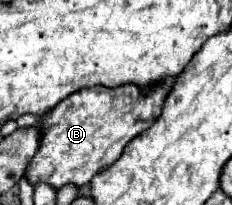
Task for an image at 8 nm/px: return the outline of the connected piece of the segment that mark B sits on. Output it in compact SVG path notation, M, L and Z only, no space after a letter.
M166 78L164 84L156 86L150 94L142 94L138 86L128 84L118 88L84 88L68 96L68 100L62 100L48 116L40 118L40 146L24 178L32 186L46 182L52 188L88 184L100 170L112 166L124 146L160 116L162 102L174 80L176 78Z

